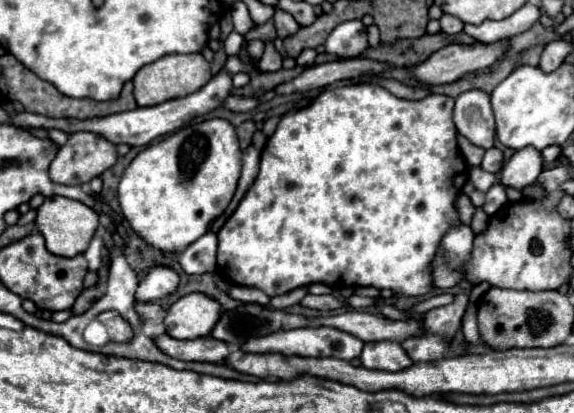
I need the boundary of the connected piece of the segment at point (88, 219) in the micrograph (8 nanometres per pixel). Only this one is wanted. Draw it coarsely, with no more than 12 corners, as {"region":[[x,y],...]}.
{"region":[[54,196],[36,226],[50,254],[88,248],[98,214],[80,200]]}

